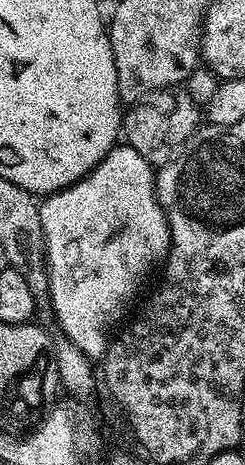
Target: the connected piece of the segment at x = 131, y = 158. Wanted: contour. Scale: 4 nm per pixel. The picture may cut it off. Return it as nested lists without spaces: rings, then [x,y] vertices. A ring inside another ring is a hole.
[[[118,143],[88,175],[58,193],[48,194],[39,208],[49,275],[47,301],[53,304],[65,339],[90,359],[104,358],[111,334],[118,328],[117,320],[128,311],[149,272],[169,256],[169,224],[157,202],[154,166],[128,143]]]

